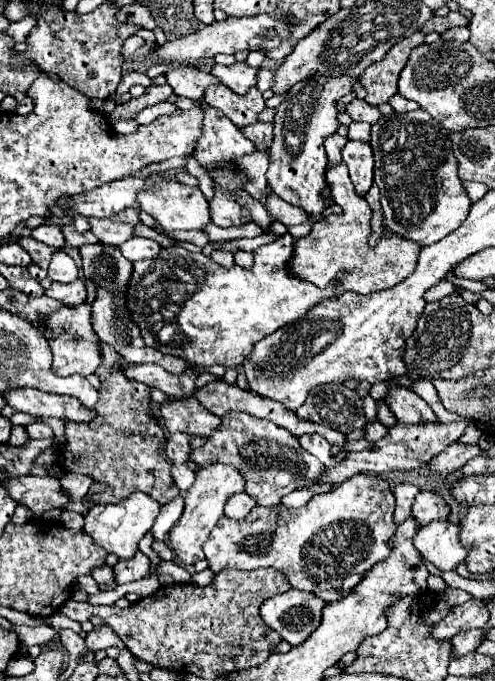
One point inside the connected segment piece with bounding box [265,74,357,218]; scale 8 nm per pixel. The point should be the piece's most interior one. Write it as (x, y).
(307, 116)

